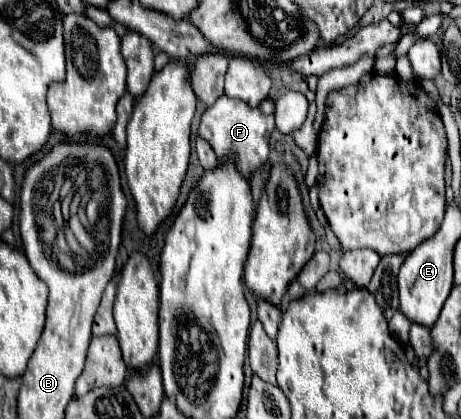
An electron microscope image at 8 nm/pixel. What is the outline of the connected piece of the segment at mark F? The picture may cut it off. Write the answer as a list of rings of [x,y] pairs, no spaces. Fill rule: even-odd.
[[[222,95],[212,107],[208,107],[202,113],[198,137],[206,139],[212,145],[220,163],[234,157],[236,159],[234,163],[240,169],[240,175],[246,175],[246,179],[252,181],[254,171],[262,163],[268,161],[272,131],[274,131],[274,115],[264,115],[258,107],[252,109],[240,99],[230,99],[226,95]]]

